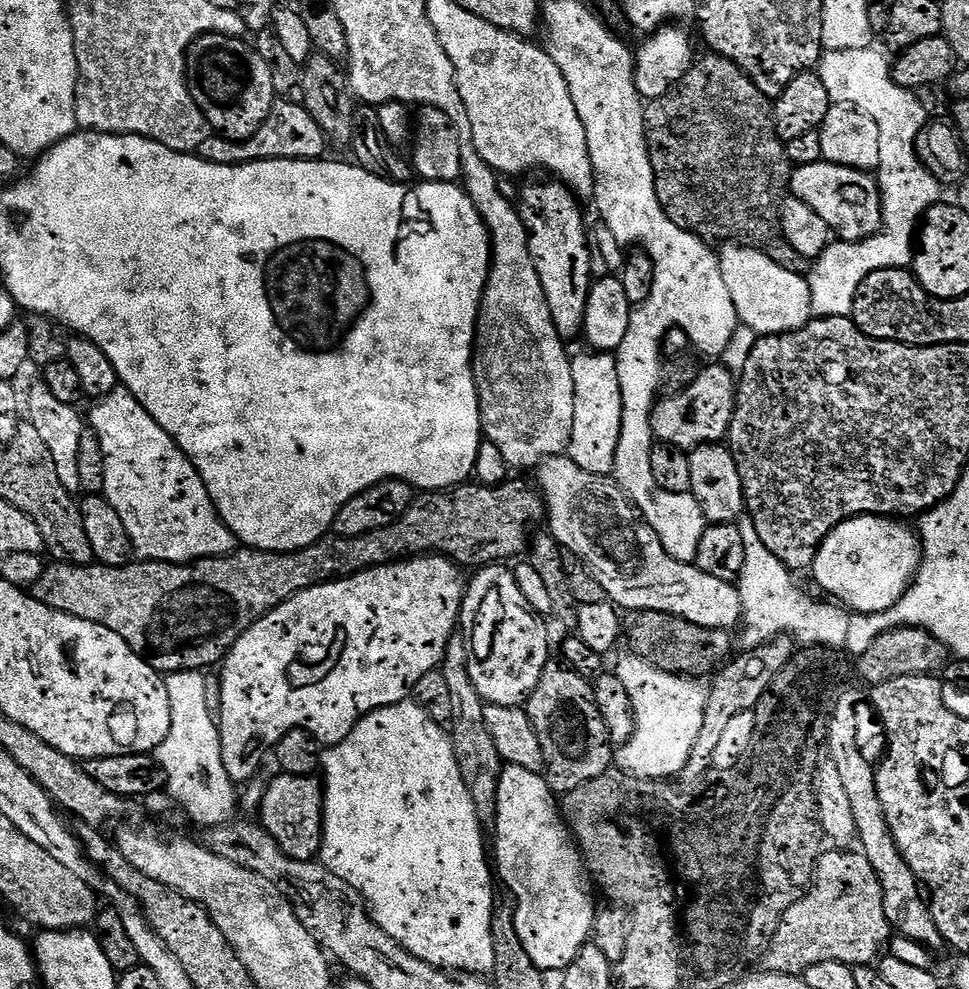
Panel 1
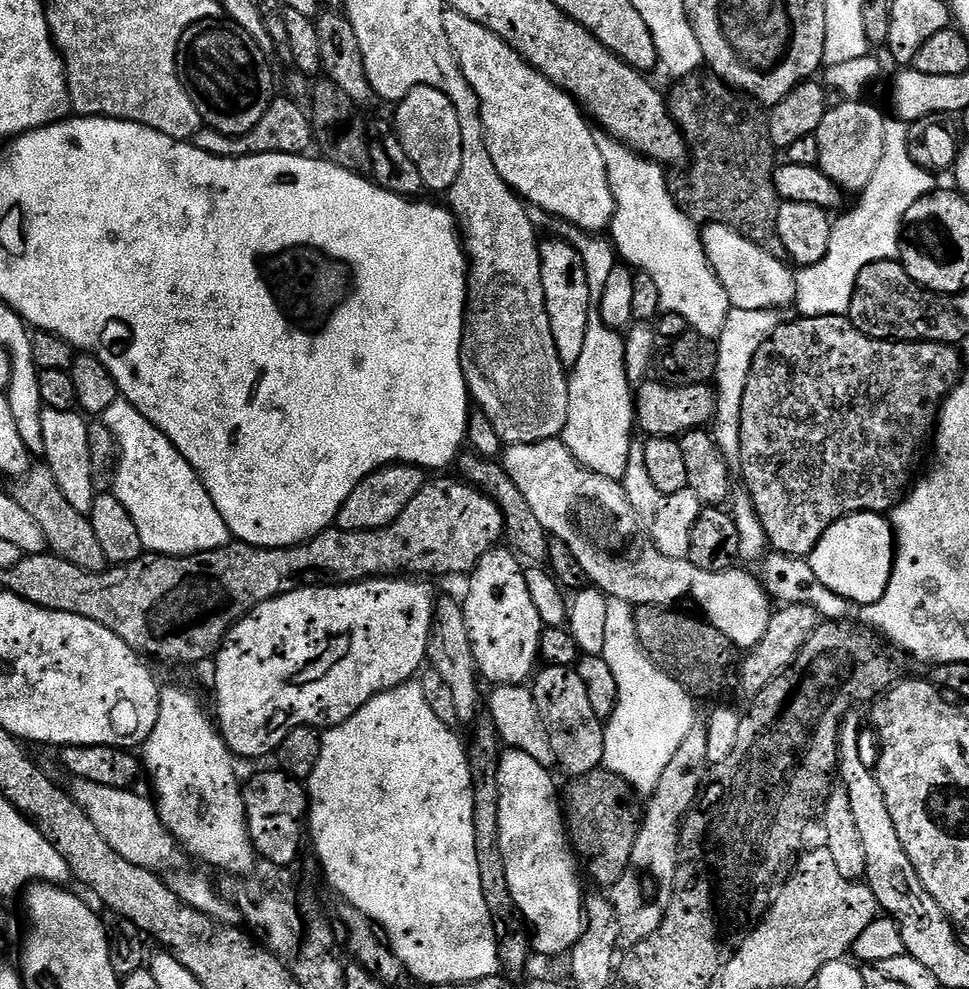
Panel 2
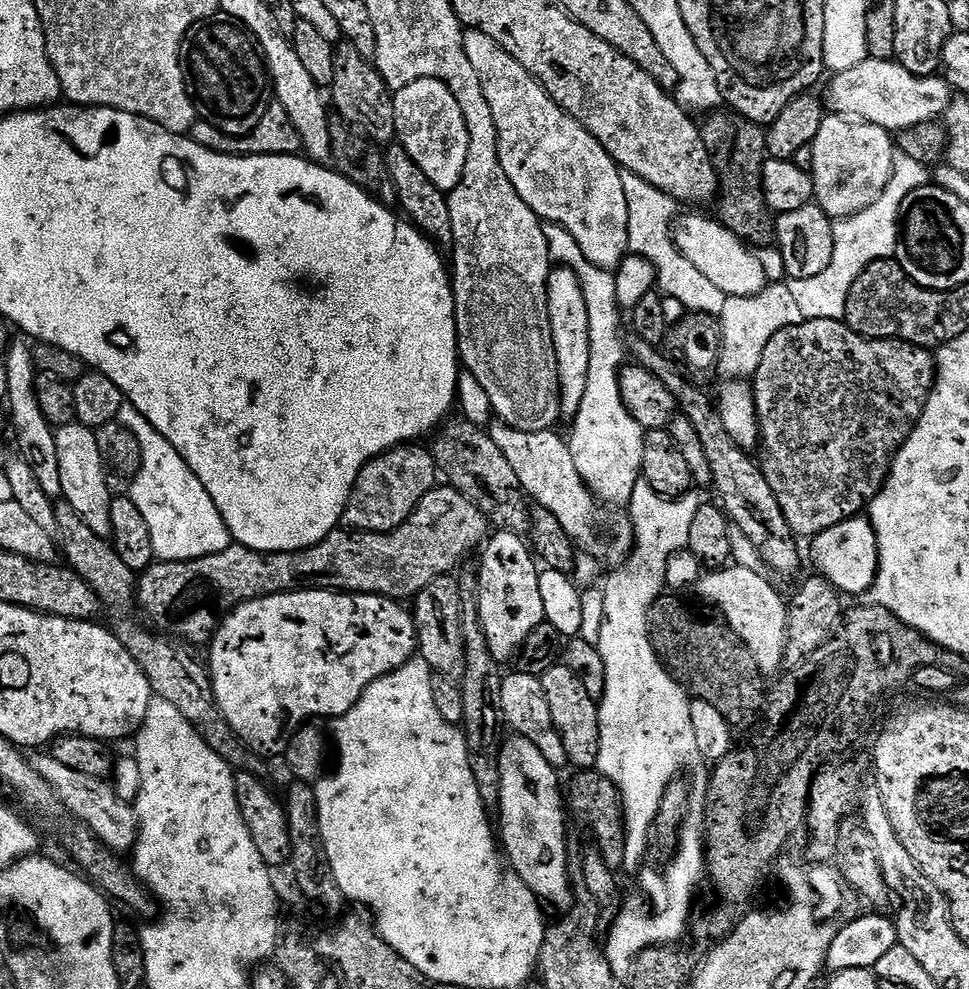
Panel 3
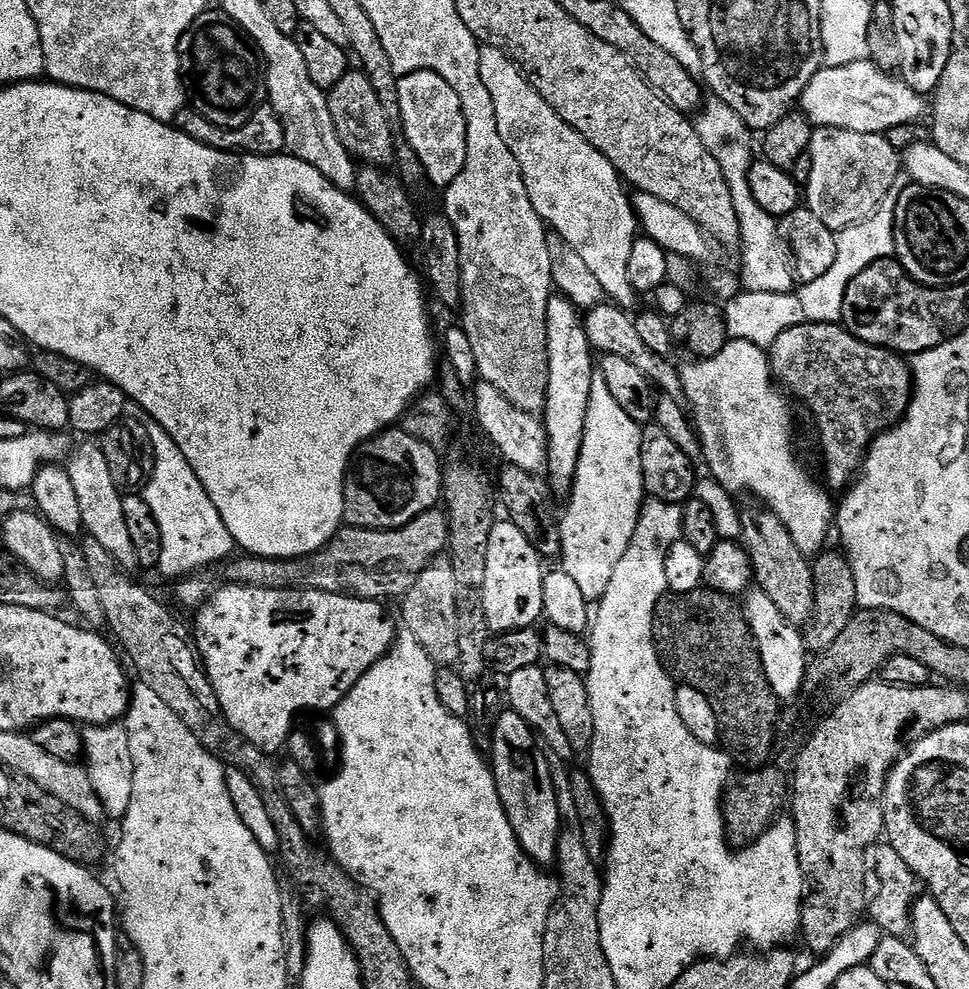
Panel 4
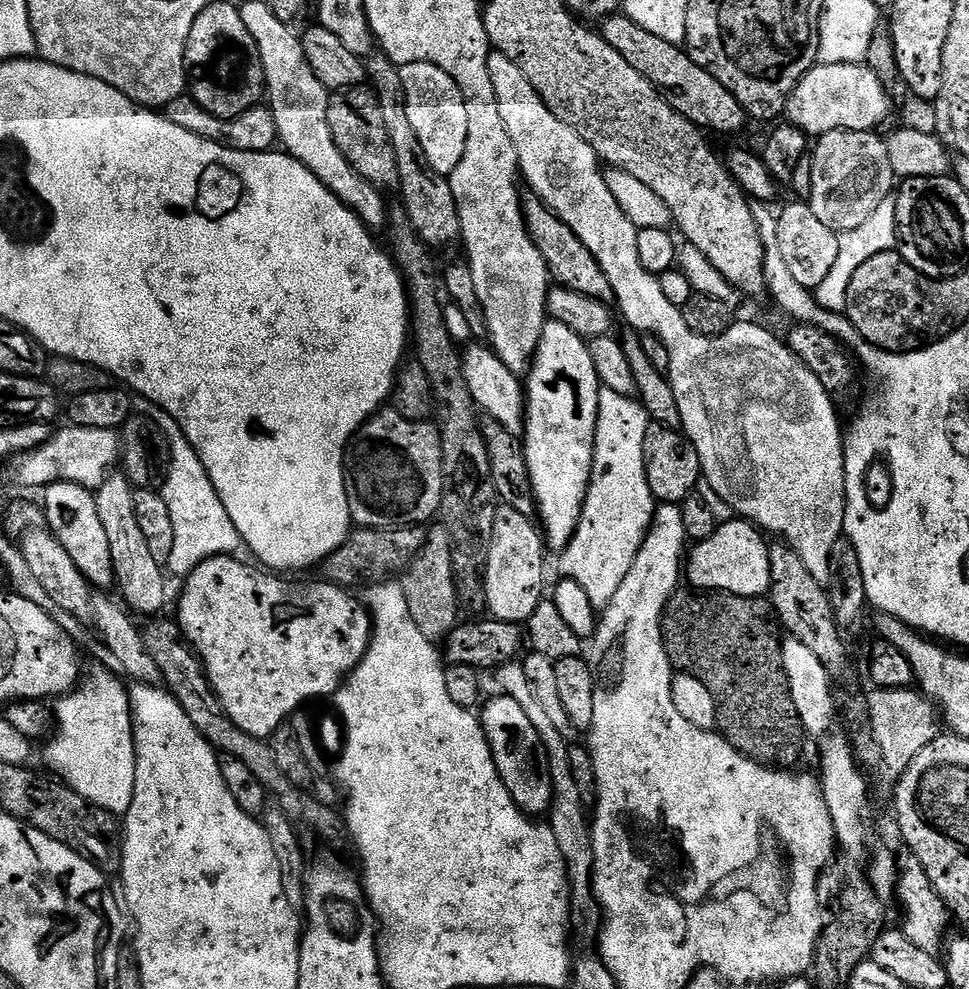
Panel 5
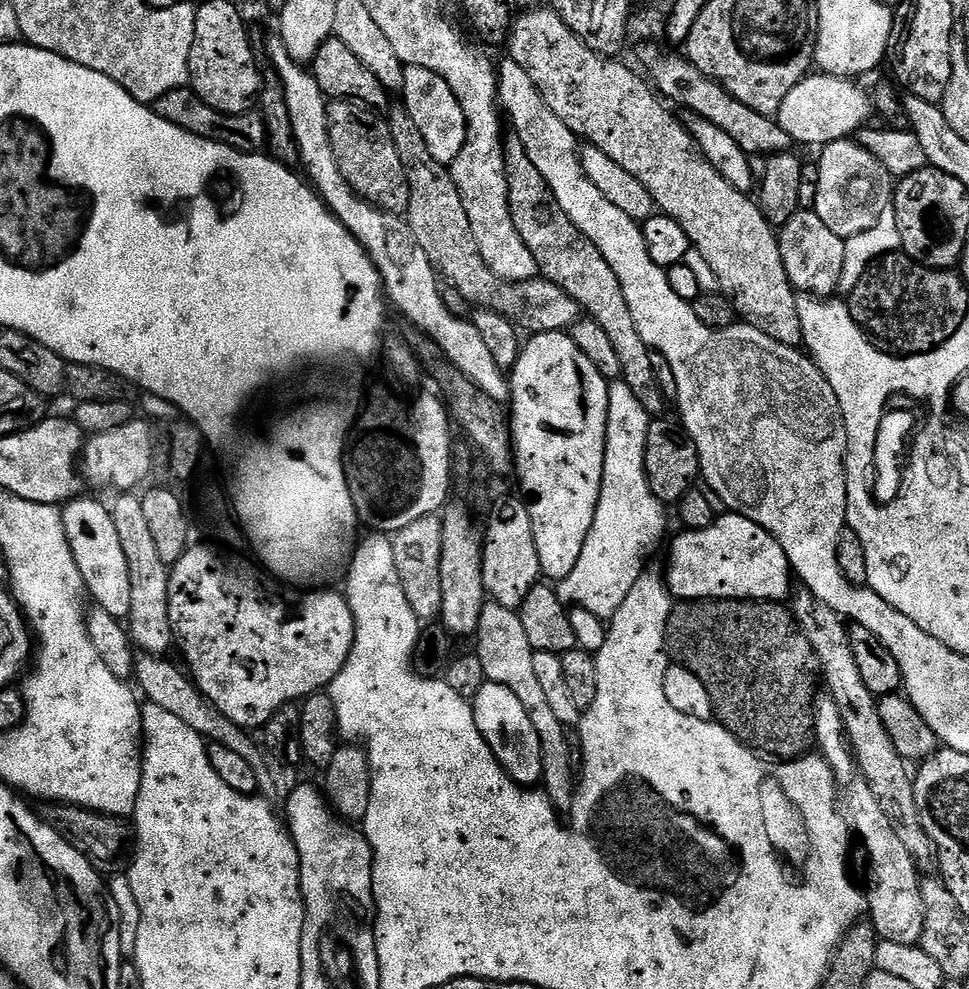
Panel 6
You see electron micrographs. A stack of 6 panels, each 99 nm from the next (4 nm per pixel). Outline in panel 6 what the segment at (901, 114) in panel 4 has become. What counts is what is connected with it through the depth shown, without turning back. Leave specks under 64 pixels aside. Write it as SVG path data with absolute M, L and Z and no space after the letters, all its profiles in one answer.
M810 74L804 78L790 94L786 96L776 115L776 122L794 140L802 144L812 144L817 148L834 141L847 139L855 135L867 123L867 116L871 115L871 99L869 93L858 86L855 81L845 77L829 76L827 74Z

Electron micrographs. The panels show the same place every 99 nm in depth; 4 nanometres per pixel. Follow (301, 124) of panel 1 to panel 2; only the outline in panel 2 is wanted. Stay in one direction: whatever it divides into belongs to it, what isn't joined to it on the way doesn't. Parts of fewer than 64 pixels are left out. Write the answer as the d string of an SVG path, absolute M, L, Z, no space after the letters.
M277 95L273 99L272 105L262 114L262 122L254 126L241 136L227 136L221 132L204 126L201 127L200 133L194 138L195 146L211 156L261 156L262 154L290 154L298 156L309 151L308 147L313 147L314 133L312 130L312 121L309 113L304 112L292 100Z

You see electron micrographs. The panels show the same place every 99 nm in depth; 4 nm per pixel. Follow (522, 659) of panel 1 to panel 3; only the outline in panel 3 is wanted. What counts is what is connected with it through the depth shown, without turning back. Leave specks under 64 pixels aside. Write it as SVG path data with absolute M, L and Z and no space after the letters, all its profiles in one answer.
M497 531L495 535L482 548L484 557L478 567L480 594L476 597L476 605L480 611L480 628L486 634L490 654L494 654L498 661L507 662L520 651L530 630L545 623L539 589L541 569L525 537L502 531Z

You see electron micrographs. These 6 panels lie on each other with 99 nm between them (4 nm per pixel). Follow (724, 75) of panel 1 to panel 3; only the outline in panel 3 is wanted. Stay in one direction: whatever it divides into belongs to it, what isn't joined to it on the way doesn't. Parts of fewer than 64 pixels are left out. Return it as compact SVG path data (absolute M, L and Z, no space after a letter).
M717 110L703 121L700 133L712 154L712 165L720 178L715 215L738 239L757 249L776 243L776 221L762 190L762 170L768 156L765 129L731 110Z

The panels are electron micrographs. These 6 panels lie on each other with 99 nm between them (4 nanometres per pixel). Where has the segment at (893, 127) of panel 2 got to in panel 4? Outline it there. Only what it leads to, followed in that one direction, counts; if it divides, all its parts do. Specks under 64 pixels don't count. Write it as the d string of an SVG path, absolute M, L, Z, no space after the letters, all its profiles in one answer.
M902 172L894 180L890 193L874 215L868 217L867 220L863 220L860 224L844 228L843 231L837 233L834 264L826 274L822 274L821 278L803 285L798 292L804 314L809 323L839 323L843 319L845 294L850 282L867 266L872 265L874 261L889 259L895 253L896 242L893 224L896 217L896 208L902 191L906 190L910 184L909 175Z

